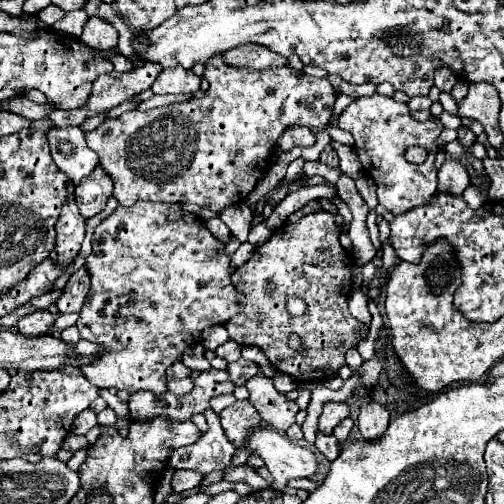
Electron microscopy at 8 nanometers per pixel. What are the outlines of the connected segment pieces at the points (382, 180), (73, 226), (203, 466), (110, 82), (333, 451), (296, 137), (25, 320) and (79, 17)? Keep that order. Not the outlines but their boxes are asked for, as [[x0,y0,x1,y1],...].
[[338,93,444,215],[50,199,86,265],[166,409,236,475],[48,63,162,127],[316,433,340,463],[278,127,316,151],[16,309,54,337],[54,9,88,37]]

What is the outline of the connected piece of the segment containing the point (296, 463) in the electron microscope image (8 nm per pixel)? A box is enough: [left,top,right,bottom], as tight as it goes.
[246,427,318,491]

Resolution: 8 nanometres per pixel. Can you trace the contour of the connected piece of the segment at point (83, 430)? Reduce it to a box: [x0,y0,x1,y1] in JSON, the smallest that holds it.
[72,409,98,435]

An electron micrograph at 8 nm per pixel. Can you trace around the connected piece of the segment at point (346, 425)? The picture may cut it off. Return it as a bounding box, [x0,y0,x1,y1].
[334,416,354,441]

